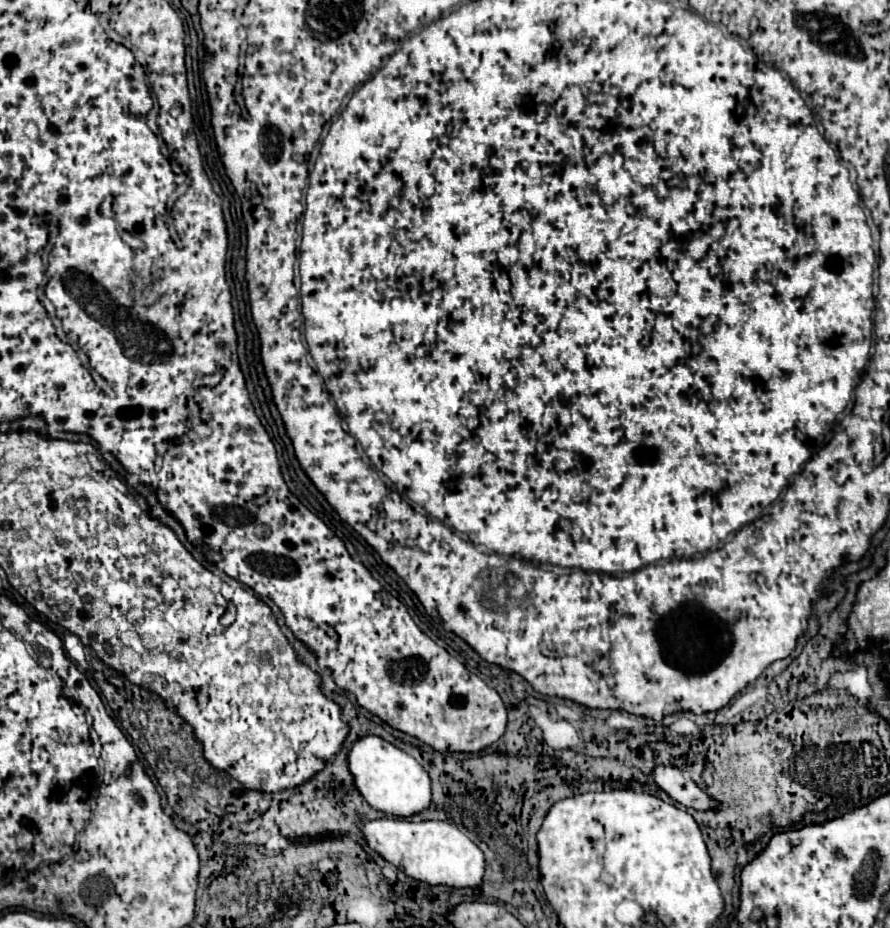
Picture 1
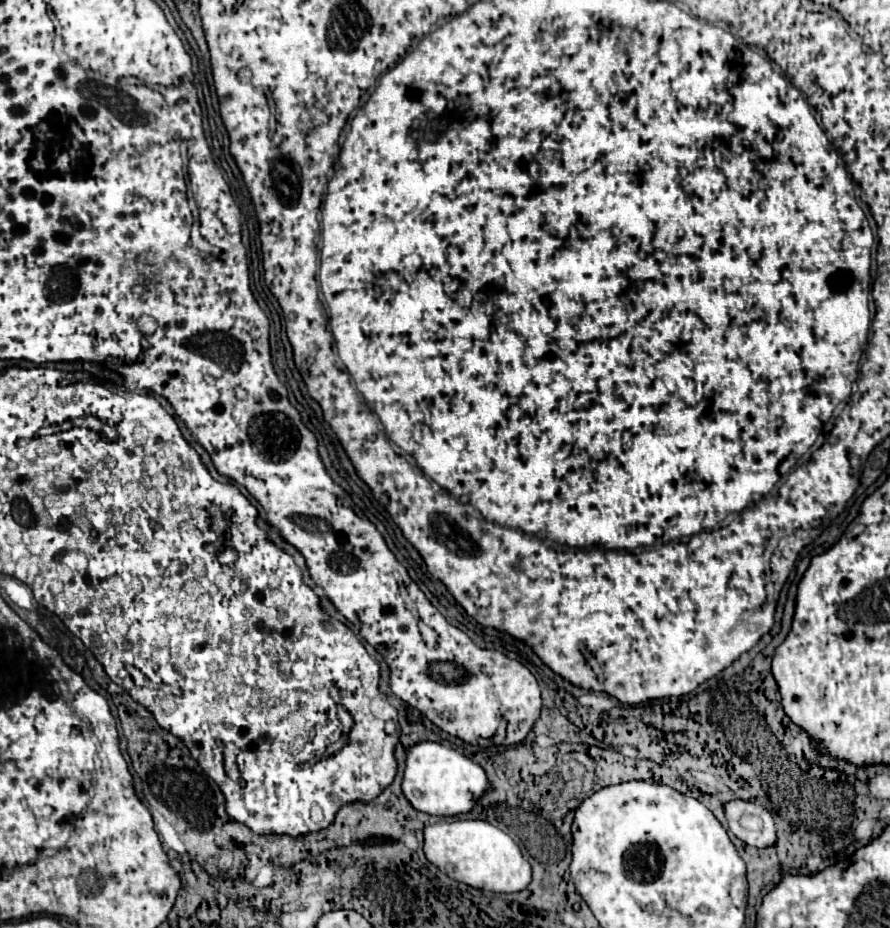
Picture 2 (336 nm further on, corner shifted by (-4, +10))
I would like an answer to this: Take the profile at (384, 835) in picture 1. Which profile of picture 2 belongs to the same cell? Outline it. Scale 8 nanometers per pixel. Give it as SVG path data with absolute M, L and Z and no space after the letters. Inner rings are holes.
M444 820L438 824L426 826L426 830L424 830L424 854L434 866L438 866L450 878L454 878L462 884L468 884L472 888L478 888L478 890L510 894L510 892L520 892L520 890L528 888L528 884L532 880L532 866L522 856L520 846L506 832L502 832L500 828L492 826L486 820Z

